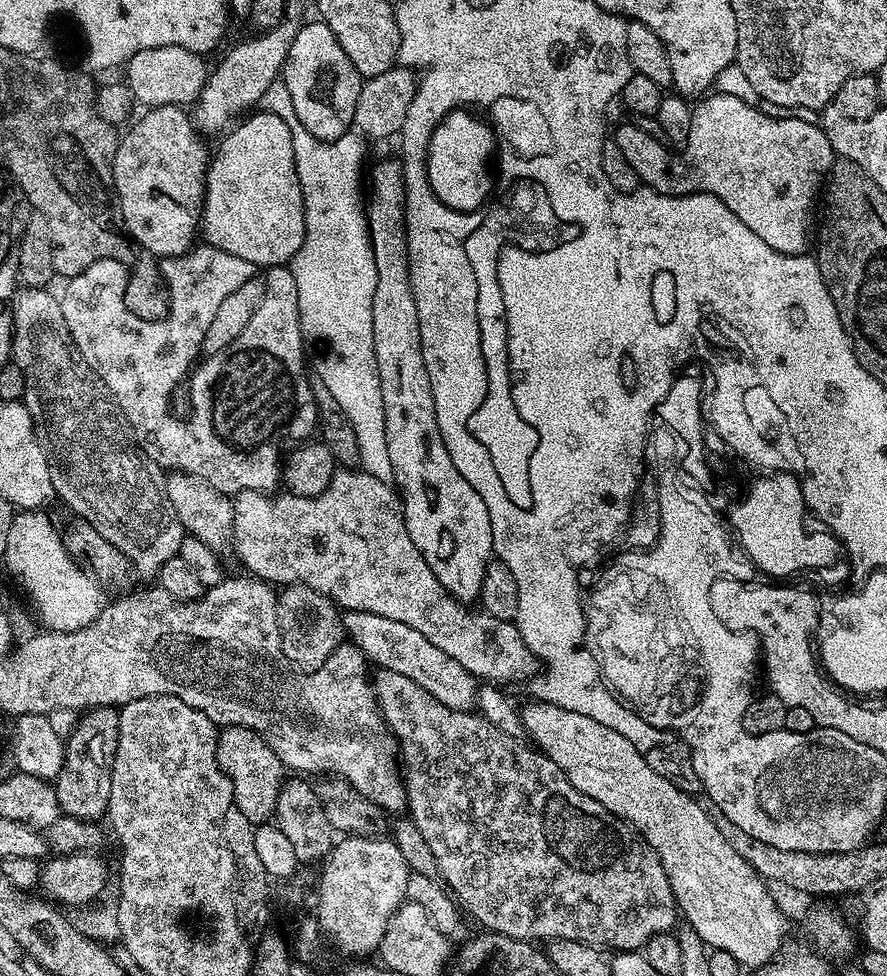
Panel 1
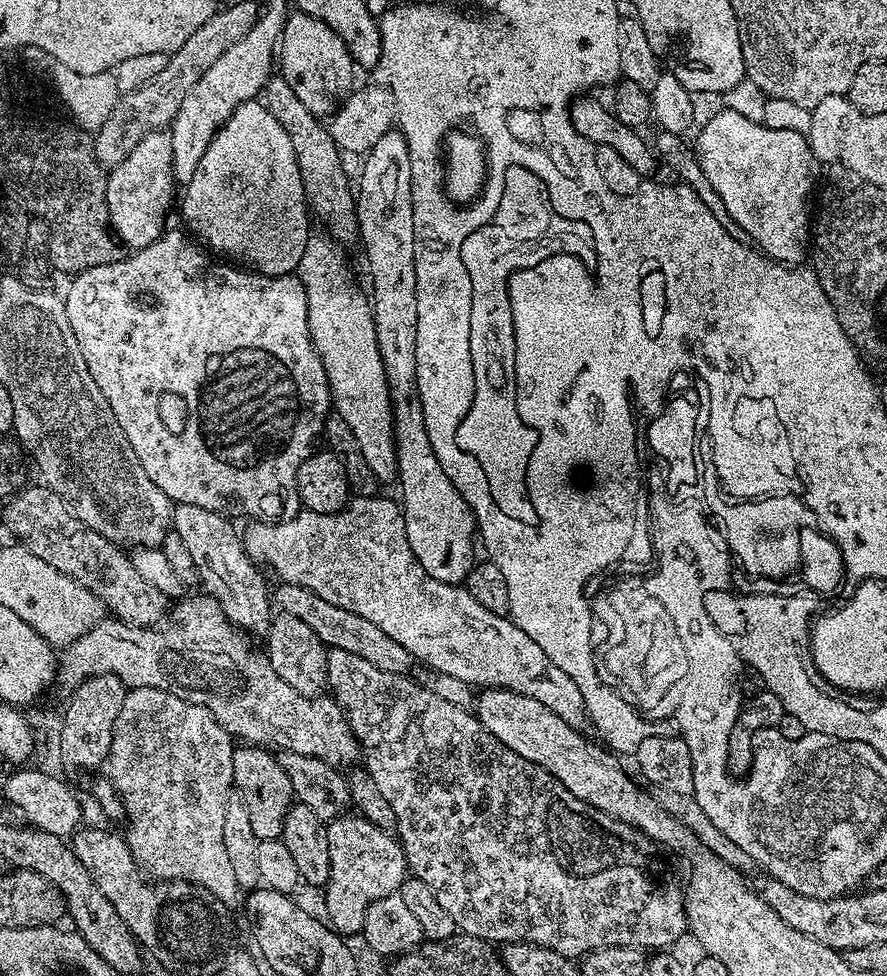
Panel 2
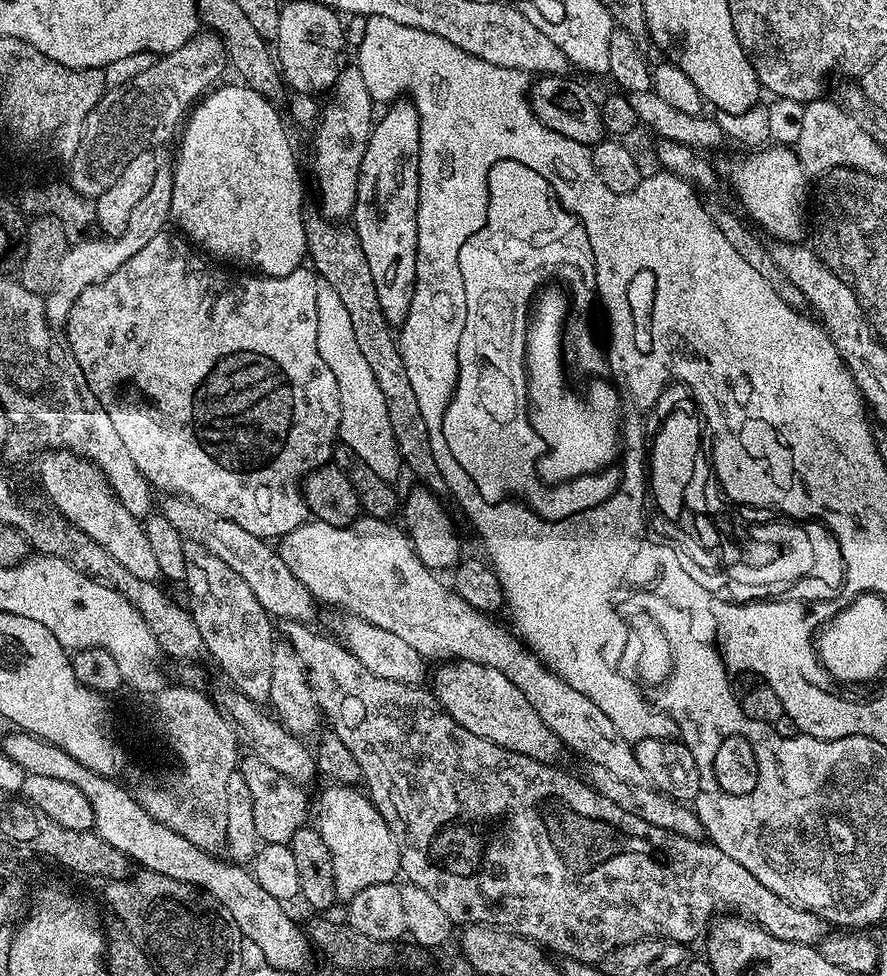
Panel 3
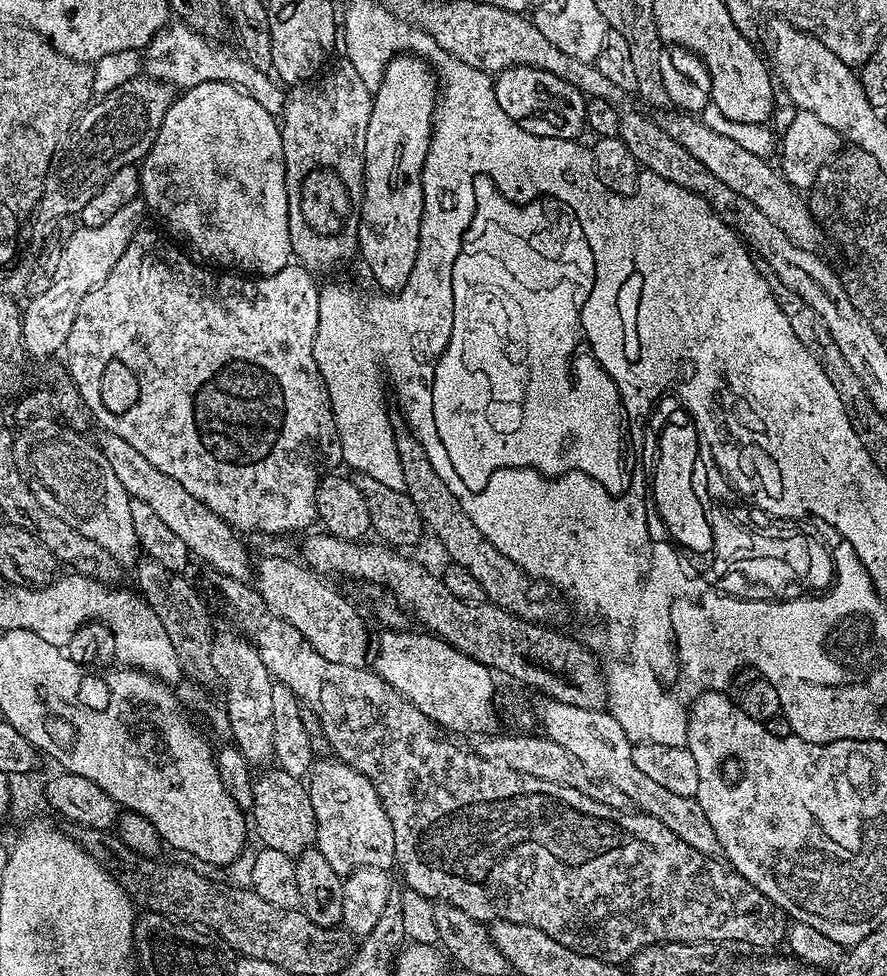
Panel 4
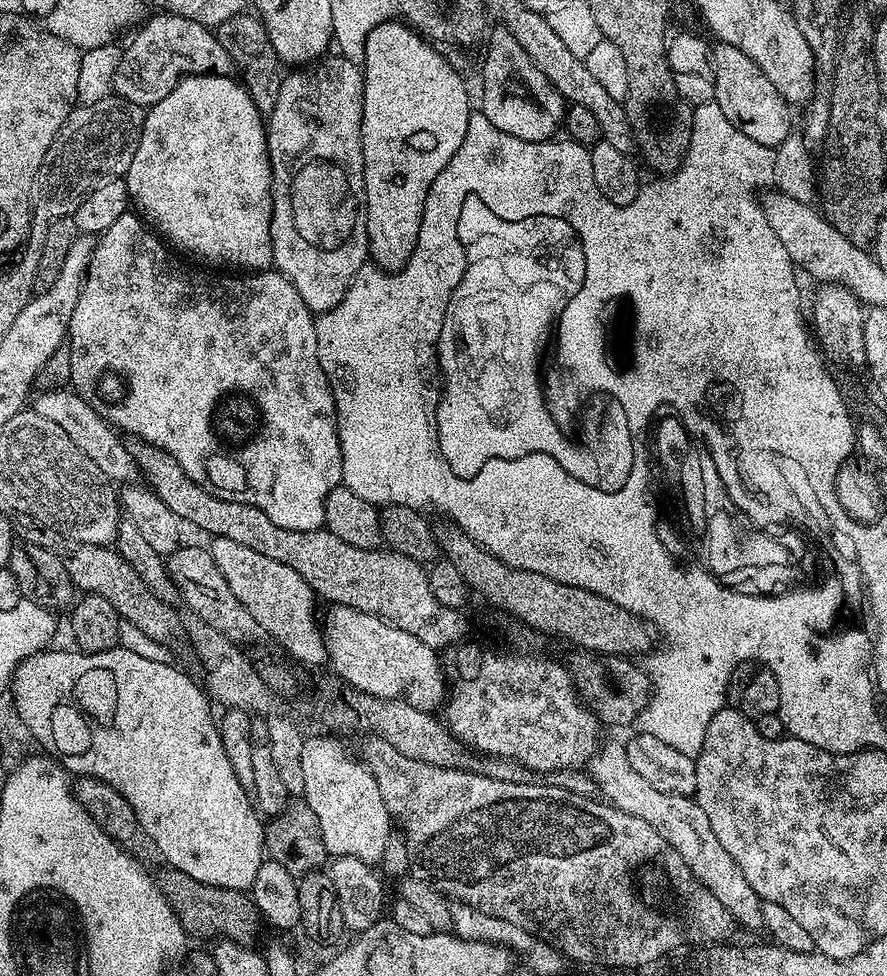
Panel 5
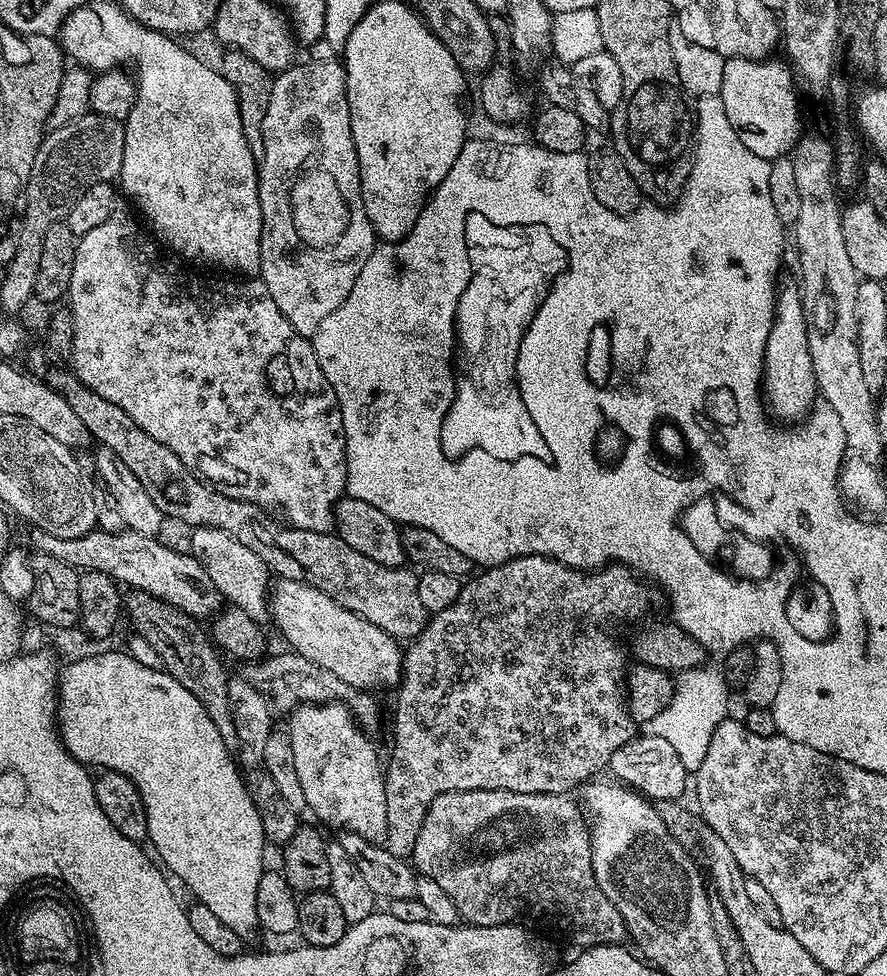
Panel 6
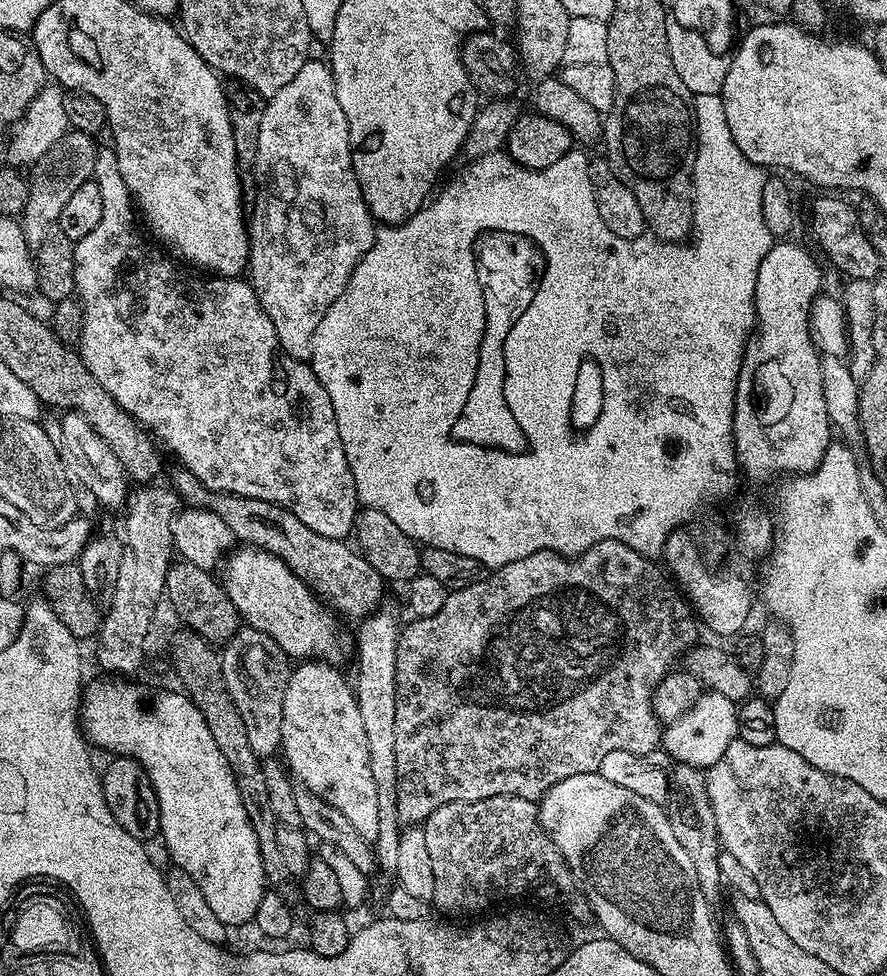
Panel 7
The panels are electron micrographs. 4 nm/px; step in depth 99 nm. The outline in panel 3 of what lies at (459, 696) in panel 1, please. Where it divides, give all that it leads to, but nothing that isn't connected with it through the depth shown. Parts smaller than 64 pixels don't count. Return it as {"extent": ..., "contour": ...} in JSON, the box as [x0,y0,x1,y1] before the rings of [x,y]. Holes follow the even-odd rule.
{"extent":[158,494,318,621],"contour":[[[168,494],[163,499],[158,504],[159,515],[164,516],[166,522],[170,522],[170,526],[174,526],[174,530],[178,530],[181,536],[198,542],[210,554],[222,558],[222,562],[226,562],[226,566],[230,566],[230,570],[234,570],[234,574],[238,574],[238,578],[242,578],[242,582],[246,582],[246,586],[254,590],[254,596],[258,598],[258,602],[262,602],[269,616],[281,621],[311,621],[310,618],[318,607],[317,601],[310,590],[306,590],[306,586],[302,586],[302,582],[298,582],[298,578],[290,574],[279,551],[273,545],[271,548],[268,545],[271,543],[265,537],[250,534],[250,530],[242,530],[238,522],[230,522],[214,515],[210,510],[202,510],[202,506],[184,496]]]}

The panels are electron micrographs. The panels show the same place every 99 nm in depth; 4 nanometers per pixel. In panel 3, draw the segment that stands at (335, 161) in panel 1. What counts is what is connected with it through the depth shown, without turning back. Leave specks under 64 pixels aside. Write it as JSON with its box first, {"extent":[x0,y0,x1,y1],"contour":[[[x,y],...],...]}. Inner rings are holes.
{"extent":[318,283,404,483],"contour":[[[321,283],[318,290],[318,350],[322,360],[330,367],[338,381],[339,439],[346,446],[350,446],[350,450],[354,450],[354,454],[358,454],[358,458],[366,462],[366,466],[370,466],[374,474],[378,474],[378,478],[395,483],[400,472],[403,473],[404,467],[390,427],[385,398],[378,389],[373,370],[354,341],[354,326],[351,325],[346,306],[326,283]]]}

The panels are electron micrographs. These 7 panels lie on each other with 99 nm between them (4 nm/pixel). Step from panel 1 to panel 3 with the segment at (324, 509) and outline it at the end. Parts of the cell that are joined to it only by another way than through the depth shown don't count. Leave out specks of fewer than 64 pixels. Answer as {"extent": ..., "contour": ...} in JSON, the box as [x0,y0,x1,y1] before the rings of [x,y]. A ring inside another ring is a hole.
{"extent":[278,514,648,784],"contour":[[[367,514],[350,526],[330,526],[312,518],[290,530],[290,534],[279,537],[278,551],[290,574],[317,601],[333,604],[341,608],[341,613],[382,626],[382,630],[401,637],[429,661],[465,660],[502,670],[526,694],[538,718],[547,720],[565,749],[573,748],[578,755],[585,756],[588,764],[602,766],[614,778],[622,778],[622,782],[648,784],[642,766],[638,766],[633,741],[622,738],[614,722],[586,694],[574,690],[574,686],[556,675],[511,631],[499,628],[485,613],[474,610],[470,602],[462,602],[445,581],[443,584],[436,580],[437,573],[420,561],[407,531],[399,523]]]}

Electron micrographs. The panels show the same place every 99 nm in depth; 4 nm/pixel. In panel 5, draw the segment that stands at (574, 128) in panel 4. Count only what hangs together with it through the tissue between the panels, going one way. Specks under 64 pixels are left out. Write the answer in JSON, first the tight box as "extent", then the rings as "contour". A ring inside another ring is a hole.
{"extent":[484,26,566,142],"contour":[[[496,26],[486,36],[488,57],[484,60],[484,84],[490,91],[500,88],[500,116],[498,127],[514,138],[530,142],[552,140],[555,132],[561,131],[566,120],[566,101],[554,85],[527,56],[522,46],[508,29]]]}

